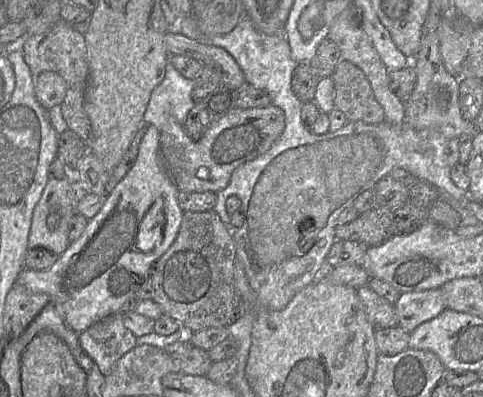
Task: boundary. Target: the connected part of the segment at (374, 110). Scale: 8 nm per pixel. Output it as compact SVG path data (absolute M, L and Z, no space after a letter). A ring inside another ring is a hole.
M341 60L331 76L334 84L334 106L344 113L348 121L362 121L371 125L385 121L383 108L359 67Z

